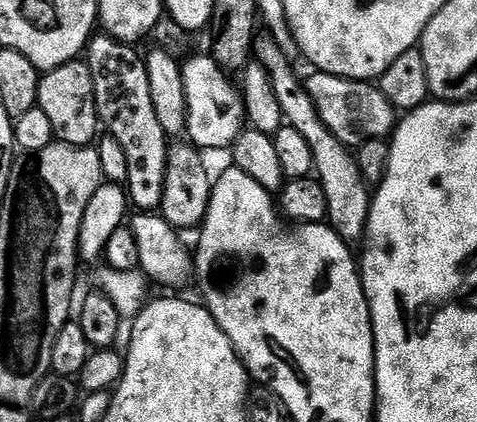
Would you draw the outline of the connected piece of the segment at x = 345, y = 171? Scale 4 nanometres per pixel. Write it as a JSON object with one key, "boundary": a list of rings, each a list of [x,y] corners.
{"boundary":[[[286,106],[282,111],[282,117],[285,125],[296,128],[296,132],[300,132],[304,140],[308,140],[308,148],[312,148],[314,174],[317,182],[324,188],[324,196],[328,200],[326,222],[347,246],[357,247],[366,236],[372,201],[371,191],[366,191],[369,190],[368,183],[360,176],[357,157],[352,153],[351,147],[343,145],[328,132],[314,106]]]}

